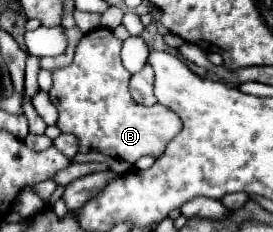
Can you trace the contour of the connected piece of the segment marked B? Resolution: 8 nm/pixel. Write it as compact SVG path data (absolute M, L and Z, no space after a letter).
M97 28L81 38L69 66L53 70L49 98L59 112L57 126L79 138L79 152L97 150L111 158L135 164L141 156L159 158L181 130L179 116L167 106L141 106L129 94L131 74L121 64L121 40L109 28Z

